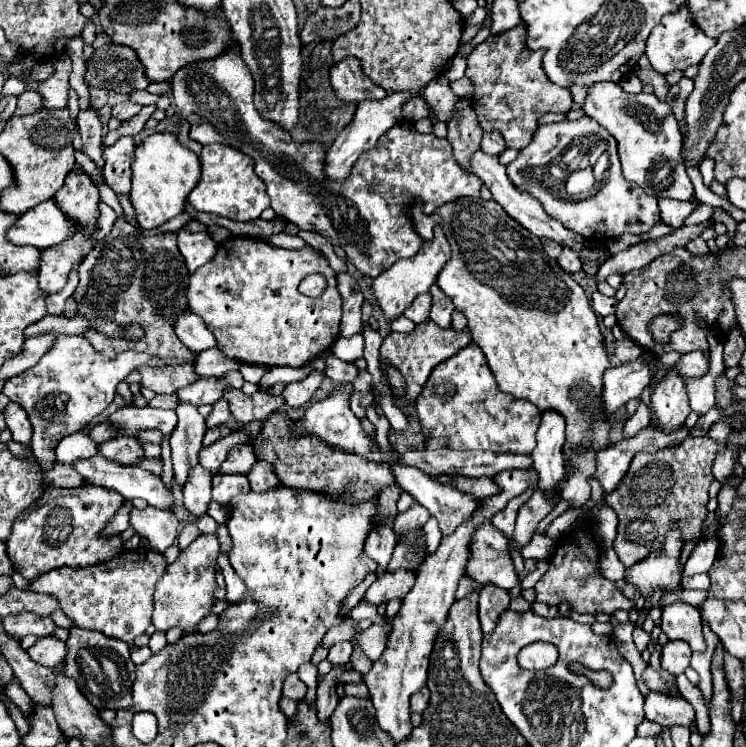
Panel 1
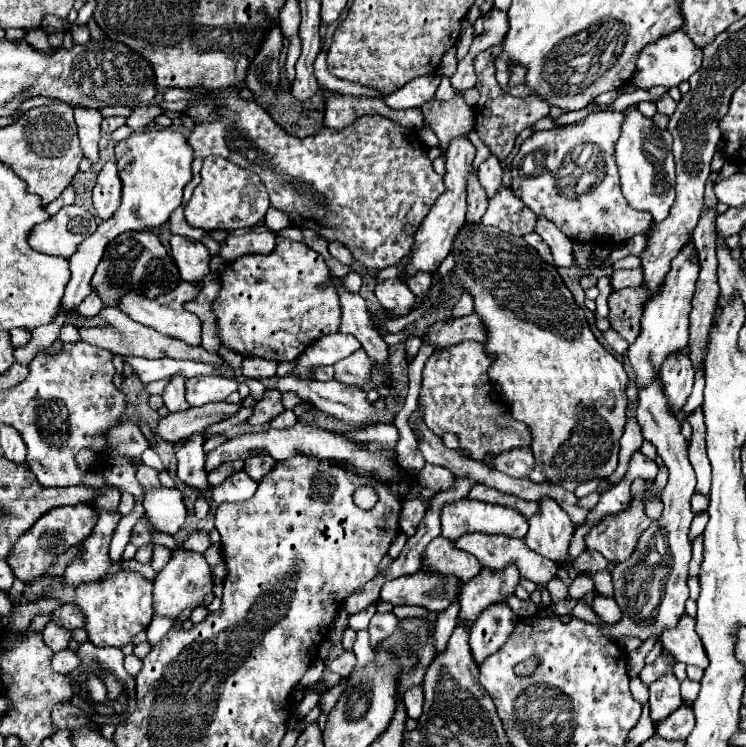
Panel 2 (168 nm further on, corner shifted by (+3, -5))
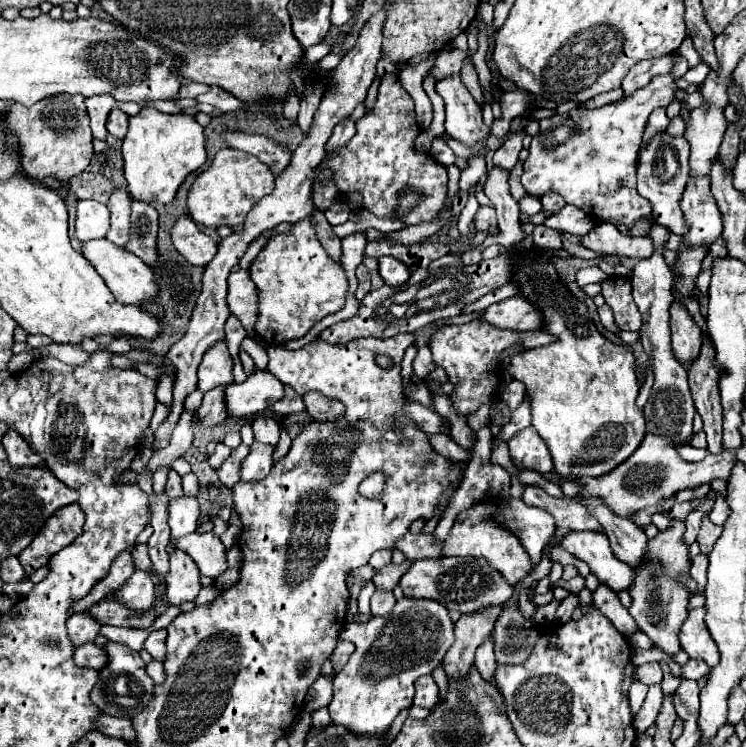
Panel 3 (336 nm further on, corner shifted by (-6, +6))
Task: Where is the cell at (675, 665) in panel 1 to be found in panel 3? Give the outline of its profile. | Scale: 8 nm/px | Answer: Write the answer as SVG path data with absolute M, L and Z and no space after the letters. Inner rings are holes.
M645 663L645 665L637 667L635 675L645 685L655 685L655 683L661 683L661 679L663 679L663 671L661 671L659 663Z

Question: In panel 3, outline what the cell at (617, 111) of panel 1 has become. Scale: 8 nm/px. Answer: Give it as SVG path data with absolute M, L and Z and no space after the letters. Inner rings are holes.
M665 131L657 133L647 145L647 149L639 153L639 163L637 163L639 195L651 203L655 223L663 225L665 229L669 229L679 237L683 237L689 231L683 211L679 207L679 199L685 189L687 177L689 177L689 143L685 137L669 137Z

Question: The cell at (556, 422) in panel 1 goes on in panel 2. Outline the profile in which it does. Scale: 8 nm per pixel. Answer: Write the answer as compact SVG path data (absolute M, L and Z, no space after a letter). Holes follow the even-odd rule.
M544 496L538 506L538 512L528 520L530 530L524 540L540 556L564 564L570 558L568 544L574 534L574 524L554 498Z

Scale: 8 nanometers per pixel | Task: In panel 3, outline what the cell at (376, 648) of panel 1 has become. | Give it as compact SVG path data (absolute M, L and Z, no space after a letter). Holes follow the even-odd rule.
M375 589L373 597L371 597L371 613L373 615L385 615L393 609L393 605L395 605L395 597L391 591Z

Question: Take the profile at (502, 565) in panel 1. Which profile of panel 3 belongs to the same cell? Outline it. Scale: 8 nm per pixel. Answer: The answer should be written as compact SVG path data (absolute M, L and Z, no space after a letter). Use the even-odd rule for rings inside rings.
M405 533L401 539L395 541L395 549L399 549L407 559L439 559L443 543L435 543L433 535L413 535Z

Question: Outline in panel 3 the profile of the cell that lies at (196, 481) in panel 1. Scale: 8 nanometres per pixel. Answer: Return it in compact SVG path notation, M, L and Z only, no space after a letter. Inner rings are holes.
M219 385L219 387L204 393L201 407L197 409L197 423L201 423L201 425L219 425L227 419L225 387L227 385Z

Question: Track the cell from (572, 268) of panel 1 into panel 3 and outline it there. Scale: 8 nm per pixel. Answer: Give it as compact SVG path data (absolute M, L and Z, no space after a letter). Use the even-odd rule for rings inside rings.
M553 191L545 193L545 195L541 197L541 203L543 203L543 211L551 211L551 213L555 213L555 211L559 211L559 209L565 207L563 197L559 197L559 195L553 193Z

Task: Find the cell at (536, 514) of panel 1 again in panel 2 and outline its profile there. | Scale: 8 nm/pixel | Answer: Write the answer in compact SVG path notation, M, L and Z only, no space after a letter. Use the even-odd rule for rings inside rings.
M508 564L502 570L484 568L470 584L460 588L460 620L466 620L470 626L476 620L476 614L492 602L504 602L508 594L514 592L520 582L516 564Z

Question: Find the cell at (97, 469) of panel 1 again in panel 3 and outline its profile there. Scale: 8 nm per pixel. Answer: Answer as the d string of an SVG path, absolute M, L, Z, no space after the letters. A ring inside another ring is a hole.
M179 497L179 501L171 501L169 509L169 527L171 527L171 537L179 539L197 529L197 519L199 519L199 503L193 497Z

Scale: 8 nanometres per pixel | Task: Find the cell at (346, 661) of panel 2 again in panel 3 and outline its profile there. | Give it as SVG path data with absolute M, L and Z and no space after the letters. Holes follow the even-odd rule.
M339 641L337 643L337 647L335 647L333 655L331 655L331 663L333 663L335 673L339 673L347 665L347 661L349 661L353 651L355 651L355 645L351 645L349 641Z

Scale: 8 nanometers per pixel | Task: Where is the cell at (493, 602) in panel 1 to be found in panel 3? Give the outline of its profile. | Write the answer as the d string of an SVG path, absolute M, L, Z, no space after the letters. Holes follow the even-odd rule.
M491 637L477 649L475 653L475 667L477 671L481 673L481 677L489 683L493 683L493 677L495 677L495 655L493 655L493 649L491 649Z

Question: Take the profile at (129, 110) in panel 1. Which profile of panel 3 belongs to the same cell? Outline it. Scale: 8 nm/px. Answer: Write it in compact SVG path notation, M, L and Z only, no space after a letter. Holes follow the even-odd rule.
M113 109L109 113L109 119L107 119L107 131L117 137L117 139L123 139L125 133L127 133L127 121L129 121L129 115L125 115L123 111L119 109Z

